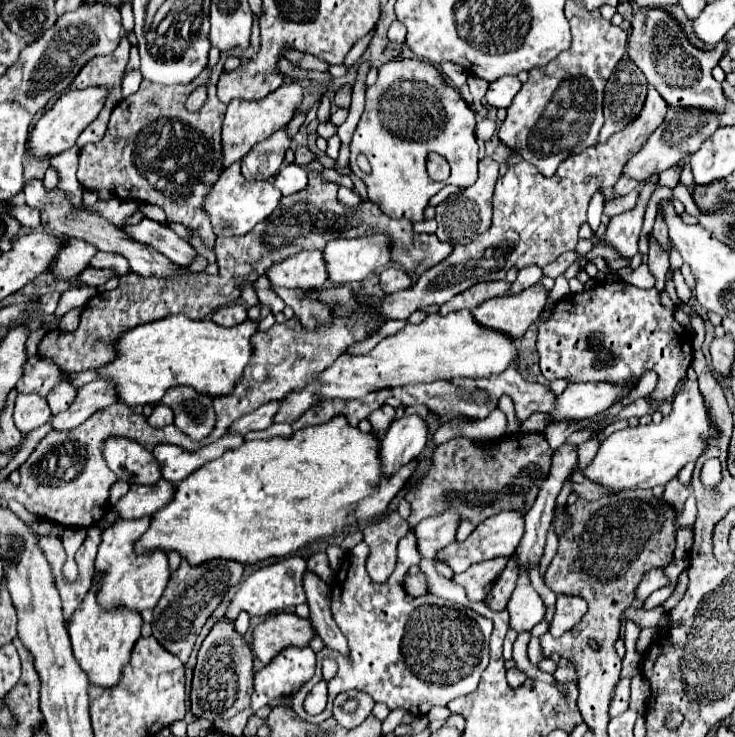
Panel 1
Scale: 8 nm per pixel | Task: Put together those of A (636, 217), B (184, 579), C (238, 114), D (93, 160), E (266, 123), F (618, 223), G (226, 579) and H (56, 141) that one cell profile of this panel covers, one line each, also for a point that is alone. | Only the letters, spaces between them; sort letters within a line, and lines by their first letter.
A F
B G
C E
D
H

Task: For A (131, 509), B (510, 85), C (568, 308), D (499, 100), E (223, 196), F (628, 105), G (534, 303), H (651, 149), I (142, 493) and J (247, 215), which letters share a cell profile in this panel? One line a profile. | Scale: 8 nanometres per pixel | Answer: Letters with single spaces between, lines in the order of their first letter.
A I
B D
C
E J
F
G
H

